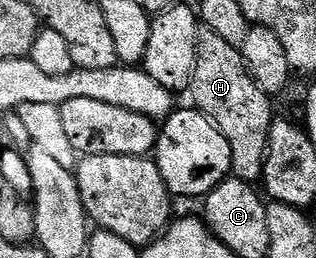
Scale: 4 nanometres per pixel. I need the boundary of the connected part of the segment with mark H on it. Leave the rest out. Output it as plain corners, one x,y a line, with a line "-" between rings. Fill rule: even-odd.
207,27
201,28
198,35
194,79
190,86
191,93
193,99
196,100
193,101
195,108
210,117
218,127
218,131
226,135
226,143
230,143
232,152
232,173
239,180
249,183
259,182
264,175
264,158
268,156
268,132
274,120
273,98
261,91
256,80
252,78
252,71
248,68
243,52
237,46
226,43
222,35
214,35
214,31
210,31

